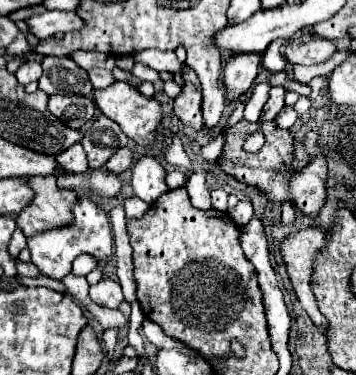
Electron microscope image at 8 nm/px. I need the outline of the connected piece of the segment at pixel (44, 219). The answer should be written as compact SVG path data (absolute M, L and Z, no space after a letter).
M55 176L29 178L29 182L35 190L35 198L31 206L27 206L27 210L19 214L17 222L25 236L71 226L73 206L79 202L79 196L71 190L59 190Z

